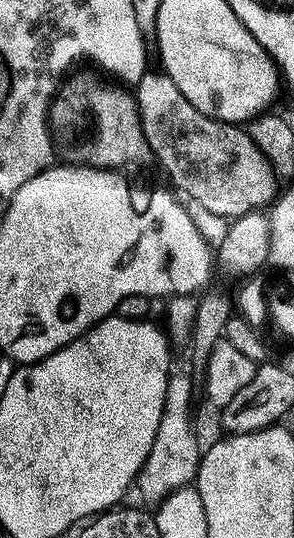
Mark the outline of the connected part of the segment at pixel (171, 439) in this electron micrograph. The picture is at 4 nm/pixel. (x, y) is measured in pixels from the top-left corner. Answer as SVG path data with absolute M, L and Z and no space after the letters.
M175 373L168 384L164 420L160 420L156 444L152 444L152 452L138 474L137 493L142 493L146 502L161 504L178 490L193 487L198 480L198 468L202 463L203 453L203 447L198 447L198 438L194 435L194 382Z

